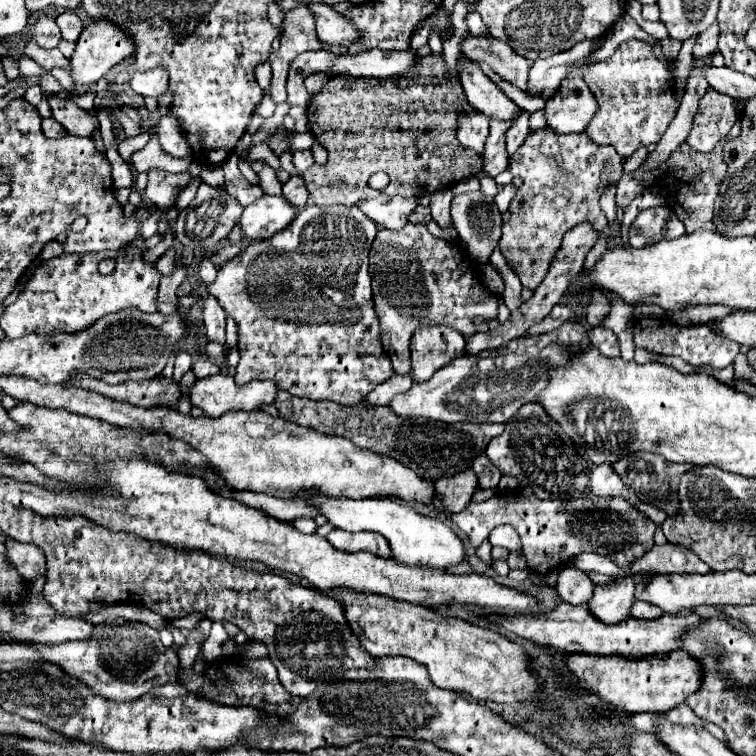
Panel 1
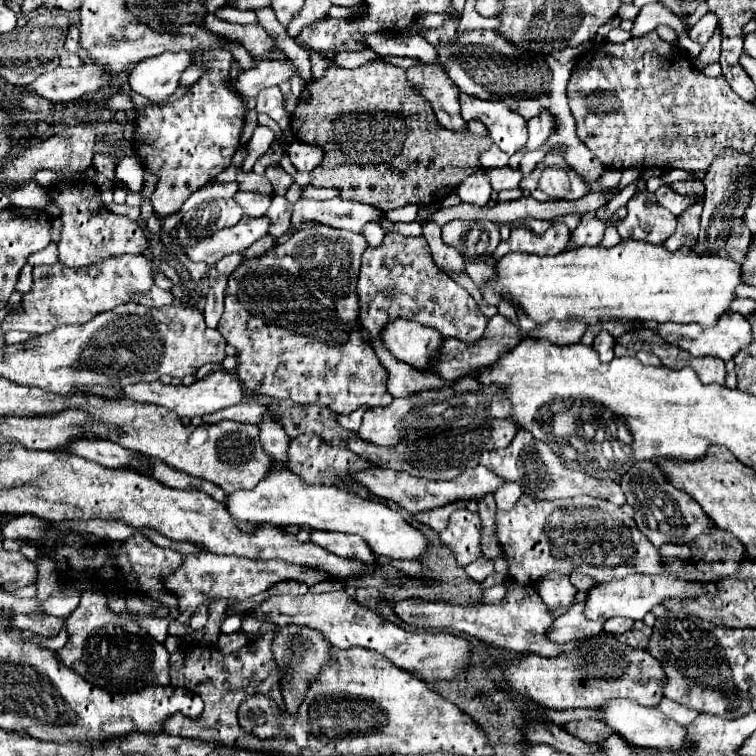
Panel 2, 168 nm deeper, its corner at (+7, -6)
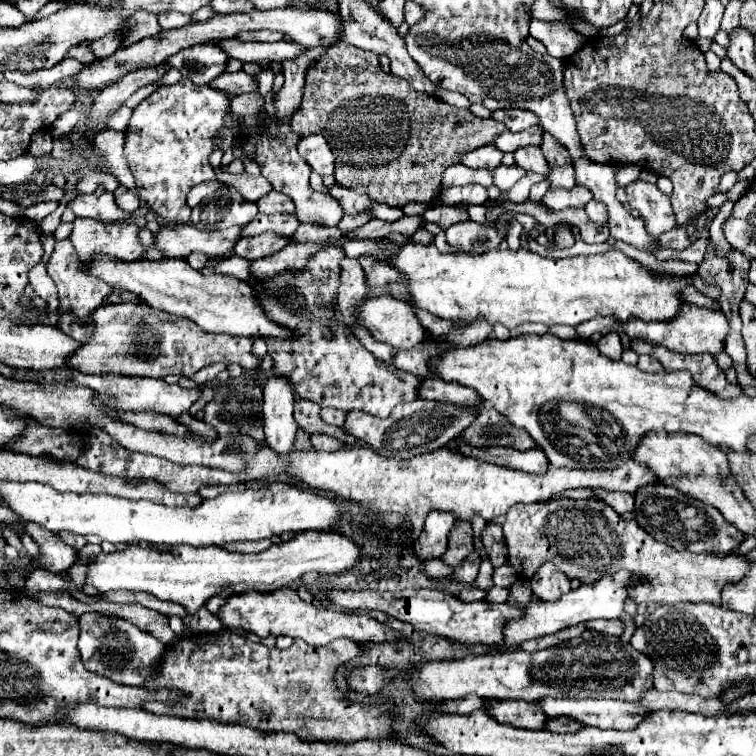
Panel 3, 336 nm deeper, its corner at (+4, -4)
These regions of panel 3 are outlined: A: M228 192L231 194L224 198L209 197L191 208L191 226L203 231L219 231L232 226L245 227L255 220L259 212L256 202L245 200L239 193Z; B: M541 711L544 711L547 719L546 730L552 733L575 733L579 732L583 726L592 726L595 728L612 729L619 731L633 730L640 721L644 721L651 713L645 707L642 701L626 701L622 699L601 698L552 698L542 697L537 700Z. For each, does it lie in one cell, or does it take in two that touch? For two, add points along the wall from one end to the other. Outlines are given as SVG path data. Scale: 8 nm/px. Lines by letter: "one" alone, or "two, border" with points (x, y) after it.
A: one
B: two, border (548, 718), (555, 715), (567, 715), (577, 719), (583, 725)

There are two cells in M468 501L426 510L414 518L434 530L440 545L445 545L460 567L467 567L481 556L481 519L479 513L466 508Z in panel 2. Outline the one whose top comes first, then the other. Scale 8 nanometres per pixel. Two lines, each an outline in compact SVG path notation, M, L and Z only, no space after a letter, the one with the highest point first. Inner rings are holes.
M468 501L453 502L452 505L442 506L433 510L426 510L424 512L419 512L414 515L414 518L425 526L434 530L435 535L438 533L443 533L447 529L449 519L455 510L466 508Z
M468 508L455 510L449 519L447 529L436 534L440 545L445 545L455 557L458 566L463 568L481 556L480 536L479 513L473 513Z

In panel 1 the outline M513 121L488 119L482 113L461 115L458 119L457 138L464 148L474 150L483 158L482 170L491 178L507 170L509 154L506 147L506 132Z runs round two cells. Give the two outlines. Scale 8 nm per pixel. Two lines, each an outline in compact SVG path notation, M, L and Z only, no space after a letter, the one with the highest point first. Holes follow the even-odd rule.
M482 113L472 116L461 115L458 119L457 138L464 148L474 150L479 156L484 155L486 139L489 135L489 119Z
M489 119L489 135L484 147L483 168L486 175L496 178L500 172L507 170L509 154L506 147L506 132L513 121Z

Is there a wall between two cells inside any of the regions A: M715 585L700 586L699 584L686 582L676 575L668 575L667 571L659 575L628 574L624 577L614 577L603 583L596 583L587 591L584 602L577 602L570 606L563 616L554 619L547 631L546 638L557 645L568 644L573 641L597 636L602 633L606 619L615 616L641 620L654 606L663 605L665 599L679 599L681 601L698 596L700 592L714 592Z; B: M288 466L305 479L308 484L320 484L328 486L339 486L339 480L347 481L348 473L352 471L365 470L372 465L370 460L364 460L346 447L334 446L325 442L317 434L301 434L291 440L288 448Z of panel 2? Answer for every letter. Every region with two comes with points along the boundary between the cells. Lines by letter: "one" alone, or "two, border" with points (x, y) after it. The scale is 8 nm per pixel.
A: two, border (583, 603), (582, 612), (589, 619), (595, 620), (602, 616), (606, 618)
B: one

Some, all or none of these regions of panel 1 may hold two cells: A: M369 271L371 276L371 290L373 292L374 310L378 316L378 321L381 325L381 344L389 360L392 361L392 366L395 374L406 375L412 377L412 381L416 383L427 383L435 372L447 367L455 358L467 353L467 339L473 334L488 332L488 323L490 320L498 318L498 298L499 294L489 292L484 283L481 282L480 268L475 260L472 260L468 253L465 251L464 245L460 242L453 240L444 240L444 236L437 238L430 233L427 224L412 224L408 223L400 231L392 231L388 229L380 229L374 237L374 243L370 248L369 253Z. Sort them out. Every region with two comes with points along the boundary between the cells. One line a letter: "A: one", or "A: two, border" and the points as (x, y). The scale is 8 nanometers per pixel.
A: two, border (466, 339), (459, 331), (442, 324), (420, 325), (410, 338), (409, 373)

